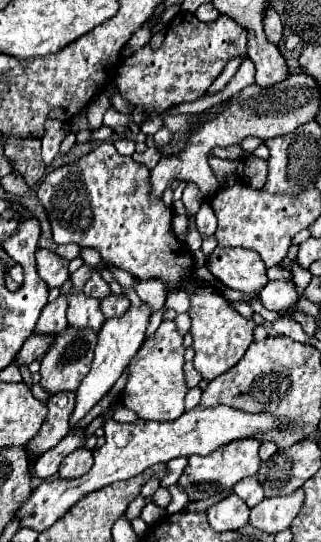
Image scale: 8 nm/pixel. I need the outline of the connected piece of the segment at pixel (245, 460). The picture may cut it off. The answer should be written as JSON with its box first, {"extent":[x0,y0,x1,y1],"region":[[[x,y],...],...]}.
{"extent":[178,437,260,501],"region":[[[252,437],[248,439],[240,439],[234,443],[226,443],[222,447],[218,447],[216,451],[212,451],[210,455],[190,455],[188,457],[188,465],[184,469],[184,473],[178,479],[178,489],[182,489],[190,501],[202,501],[208,497],[214,497],[222,491],[232,491],[236,487],[238,481],[242,481],[244,477],[256,475],[260,469],[260,457],[258,457],[258,447],[260,443]]]}

